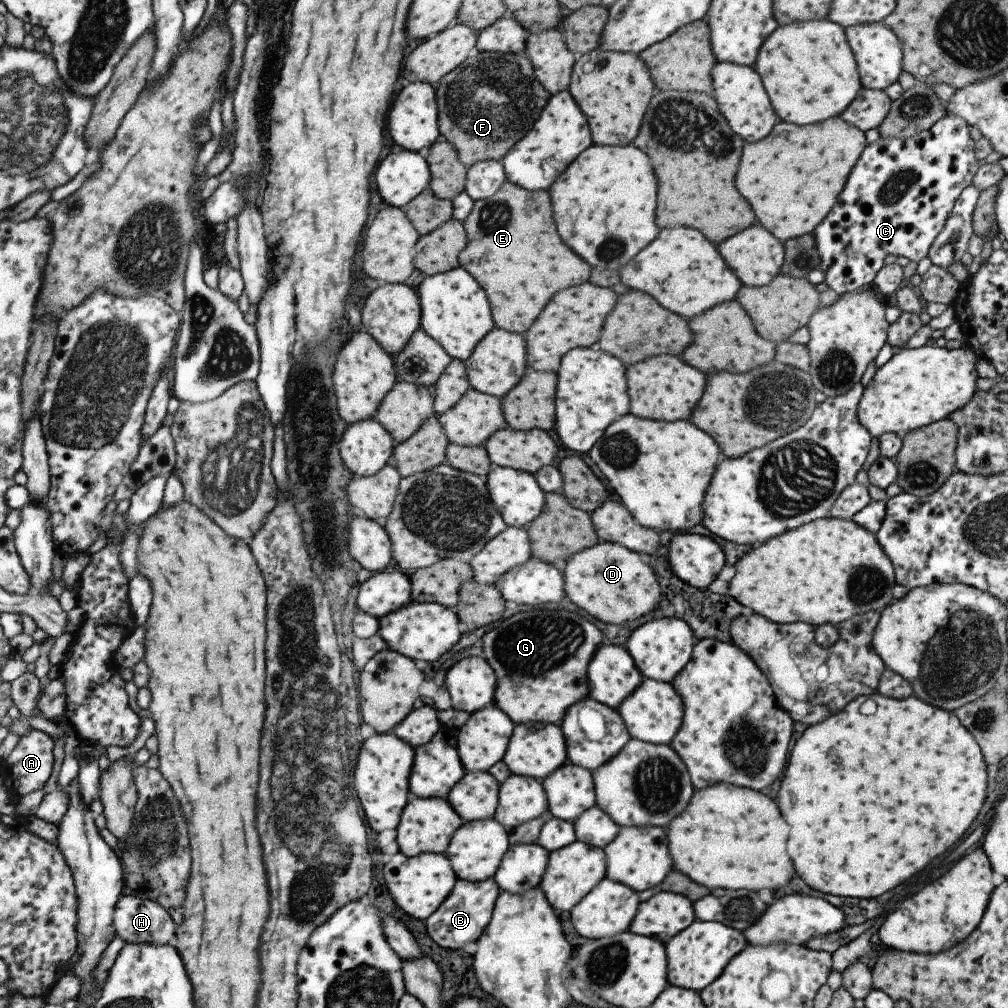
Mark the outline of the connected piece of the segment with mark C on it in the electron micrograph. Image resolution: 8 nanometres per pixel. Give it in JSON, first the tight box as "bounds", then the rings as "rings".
{"bounds":[811,115,978,295],"rings":[[[945,115],[932,124],[927,130],[918,132],[915,136],[906,139],[896,139],[895,137],[883,138],[877,137],[872,143],[866,143],[865,148],[861,151],[859,158],[855,161],[853,167],[848,172],[845,184],[841,192],[837,195],[831,210],[825,215],[825,218],[812,230],[811,235],[814,238],[816,251],[819,257],[818,270],[823,272],[823,282],[827,284],[835,294],[842,295],[851,292],[856,288],[869,288],[877,271],[883,266],[883,258],[893,254],[893,256],[903,256],[909,261],[919,262],[923,257],[927,257],[928,248],[939,231],[943,228],[947,215],[951,212],[951,207],[959,193],[972,184],[972,178],[978,169],[977,161],[973,157],[973,143],[967,131],[965,121],[960,117]]]}

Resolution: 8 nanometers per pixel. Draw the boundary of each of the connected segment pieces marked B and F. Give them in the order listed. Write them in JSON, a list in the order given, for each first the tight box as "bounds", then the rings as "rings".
[{"bounds":[425,878,499,950],"rings":[[[493,878],[474,883],[457,879],[447,898],[425,919],[428,936],[435,944],[451,950],[459,950],[468,942],[476,942],[489,924],[499,891]]]},{"bounds":[434,51,550,167],"rings":[[[485,51],[472,52],[457,68],[438,80],[434,91],[440,136],[451,144],[459,162],[466,167],[475,161],[499,161],[520,138],[532,130],[533,123],[550,96],[535,78],[529,59],[524,53],[514,55]]]}]

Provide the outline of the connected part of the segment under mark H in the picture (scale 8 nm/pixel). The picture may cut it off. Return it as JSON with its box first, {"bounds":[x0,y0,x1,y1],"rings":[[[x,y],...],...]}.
{"bounds":[115,894,177,946],"rings":[[[131,894],[123,896],[118,902],[118,910],[115,913],[115,928],[117,936],[128,943],[153,943],[154,945],[174,946],[177,936],[177,924],[171,918],[171,914],[164,906],[151,900],[143,900],[141,896]]]}

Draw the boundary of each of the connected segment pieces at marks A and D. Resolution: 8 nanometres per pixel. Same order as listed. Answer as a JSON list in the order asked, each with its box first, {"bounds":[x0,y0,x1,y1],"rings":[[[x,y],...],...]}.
[{"bounds":[4,729,54,804],"rings":[[[31,729],[20,738],[19,744],[5,761],[4,768],[8,769],[12,781],[11,802],[17,804],[21,797],[41,791],[47,780],[53,776],[54,738],[43,730]]]},{"bounds":[560,541,661,624],"rings":[[[599,541],[592,547],[584,548],[565,559],[565,567],[560,572],[563,577],[564,596],[567,596],[579,610],[587,612],[595,620],[611,624],[621,624],[651,612],[661,599],[659,585],[650,566],[639,560],[639,553],[617,543]]]}]

